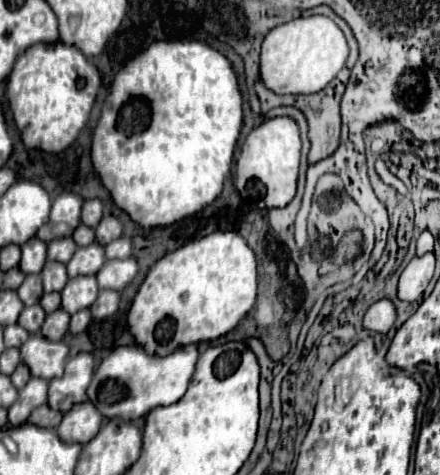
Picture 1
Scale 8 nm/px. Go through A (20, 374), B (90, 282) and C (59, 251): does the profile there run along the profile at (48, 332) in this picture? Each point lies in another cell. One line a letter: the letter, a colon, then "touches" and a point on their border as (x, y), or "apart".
A: apart
B: touches (65, 310)
C: apart

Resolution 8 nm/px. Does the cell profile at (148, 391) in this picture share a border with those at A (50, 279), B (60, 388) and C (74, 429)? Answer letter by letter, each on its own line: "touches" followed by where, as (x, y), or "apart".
A: apart
B: touches (90, 382)
C: touches (95, 407)

